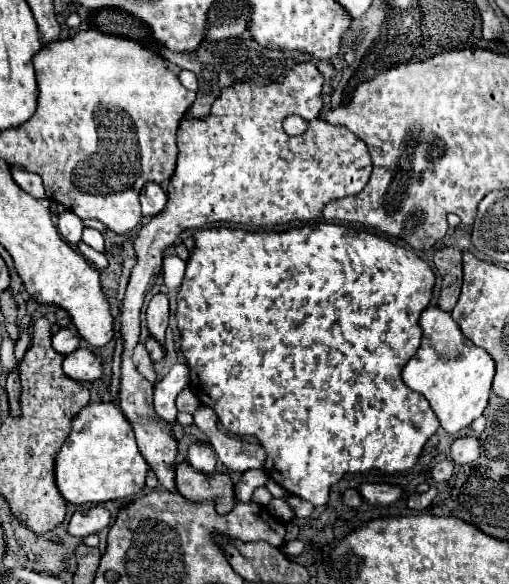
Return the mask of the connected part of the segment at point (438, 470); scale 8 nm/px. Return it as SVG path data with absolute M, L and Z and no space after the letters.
M442 460L432 468L432 478L436 482L446 482L454 474L454 464L450 460Z

